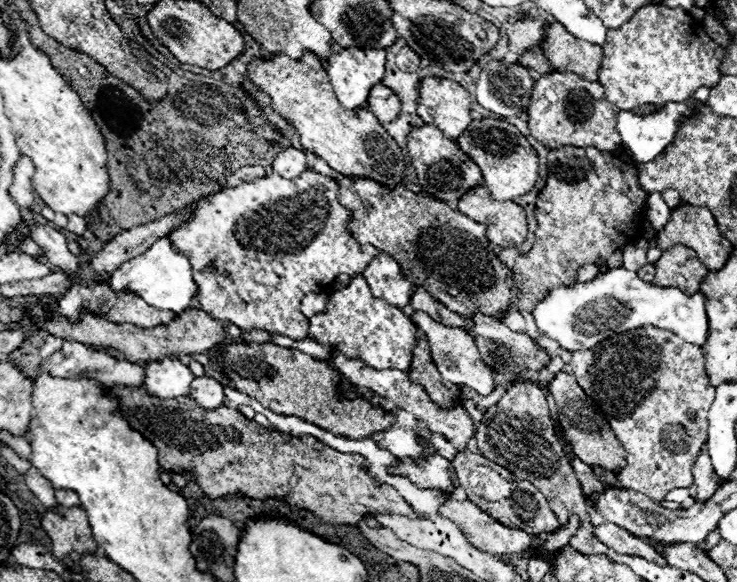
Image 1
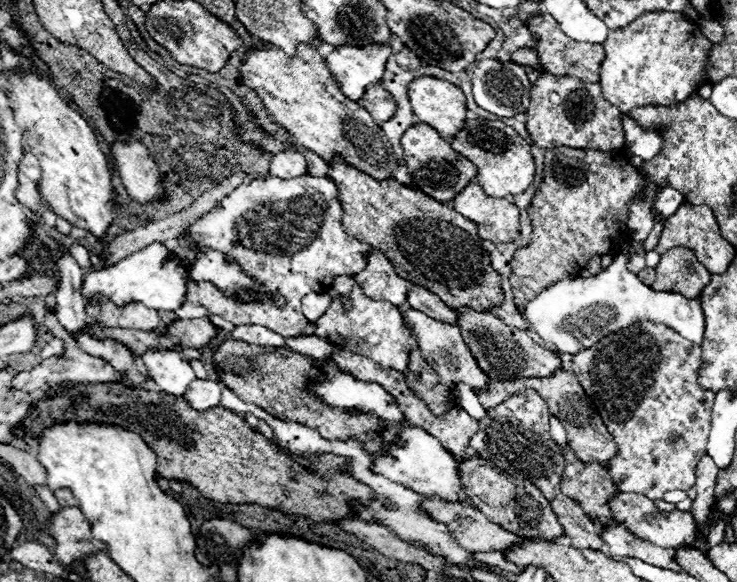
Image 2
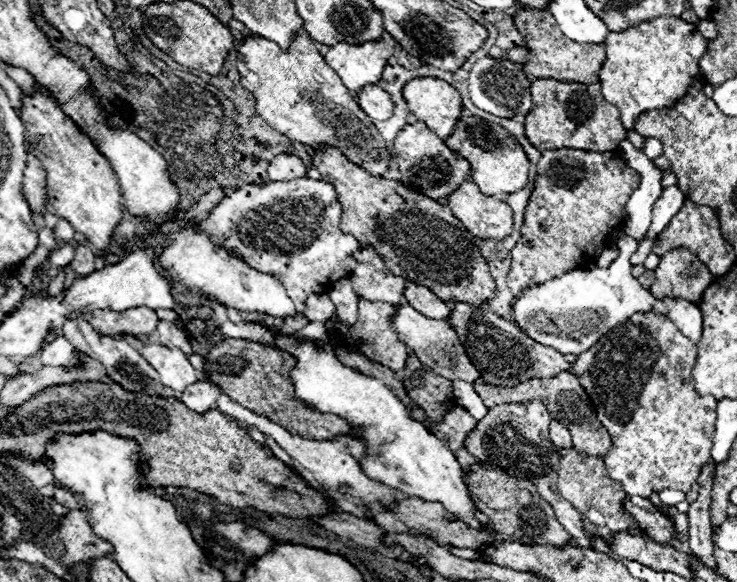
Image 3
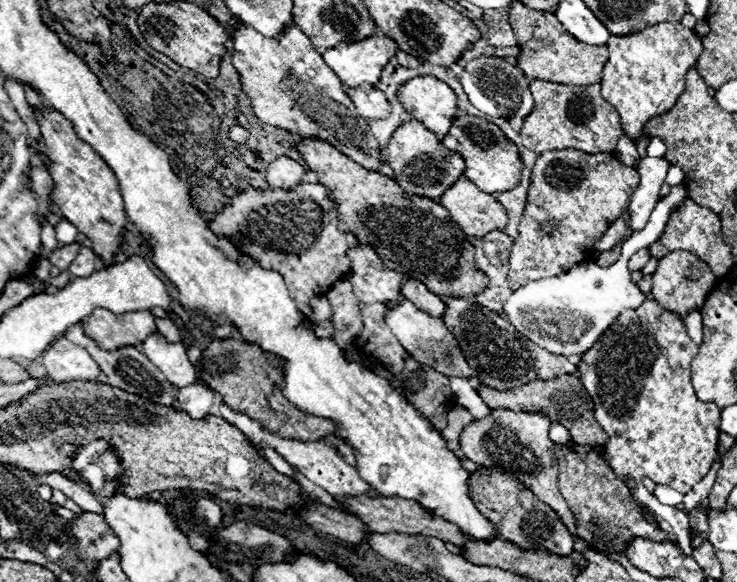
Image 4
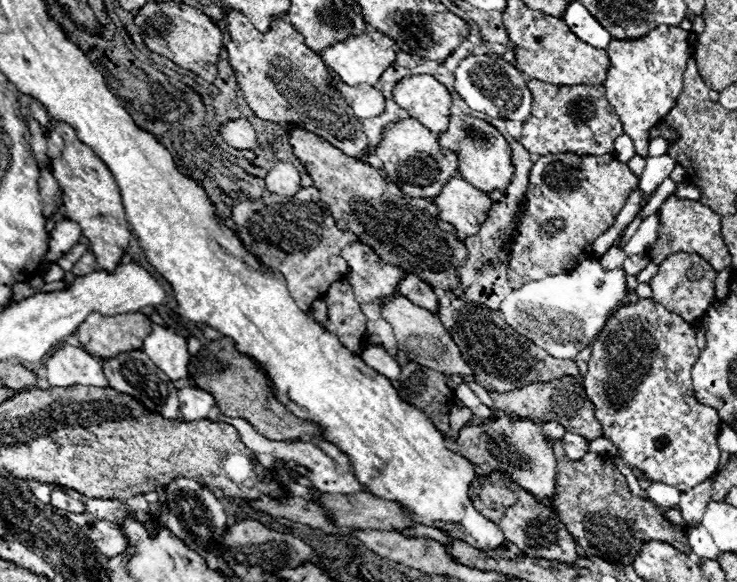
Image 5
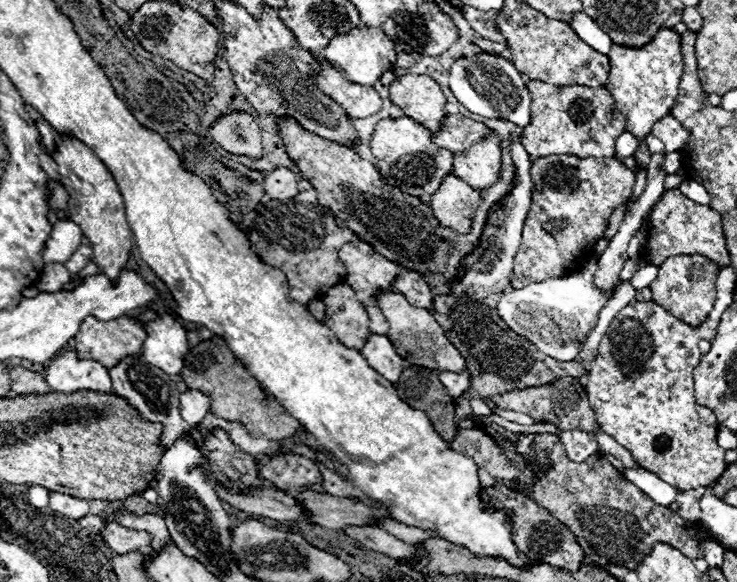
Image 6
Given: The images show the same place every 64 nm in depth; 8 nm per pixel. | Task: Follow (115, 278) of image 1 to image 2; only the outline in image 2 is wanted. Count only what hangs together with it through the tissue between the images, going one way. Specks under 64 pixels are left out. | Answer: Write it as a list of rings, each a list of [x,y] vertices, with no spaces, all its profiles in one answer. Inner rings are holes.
[[[154,242],[146,246],[142,252],[136,252],[134,256],[122,260],[120,264],[114,264],[114,268],[102,268],[86,274],[82,294],[92,298],[96,292],[102,292],[118,306],[126,302],[142,302],[154,310],[176,312],[186,302],[186,284],[188,284],[186,266],[178,258],[174,258],[162,242]]]

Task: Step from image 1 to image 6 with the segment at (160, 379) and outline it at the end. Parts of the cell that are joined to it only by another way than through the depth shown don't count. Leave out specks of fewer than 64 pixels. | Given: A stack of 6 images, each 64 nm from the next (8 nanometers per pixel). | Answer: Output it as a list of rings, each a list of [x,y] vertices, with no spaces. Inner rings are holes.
[[[162,314],[146,324],[146,332],[142,356],[168,376],[178,376],[184,368],[184,356],[188,354],[186,330],[170,314]]]

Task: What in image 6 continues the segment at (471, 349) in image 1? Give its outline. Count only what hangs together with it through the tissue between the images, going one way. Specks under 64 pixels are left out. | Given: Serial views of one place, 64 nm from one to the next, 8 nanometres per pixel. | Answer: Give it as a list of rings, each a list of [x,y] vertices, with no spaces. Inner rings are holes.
[[[380,292],[376,296],[378,308],[384,314],[386,322],[390,324],[390,342],[394,344],[394,350],[406,358],[410,364],[424,366],[430,370],[446,370],[446,372],[466,372],[466,362],[456,350],[456,346],[444,336],[442,326],[436,322],[436,318],[426,308],[416,308],[408,304],[408,300],[402,294],[396,292]]]

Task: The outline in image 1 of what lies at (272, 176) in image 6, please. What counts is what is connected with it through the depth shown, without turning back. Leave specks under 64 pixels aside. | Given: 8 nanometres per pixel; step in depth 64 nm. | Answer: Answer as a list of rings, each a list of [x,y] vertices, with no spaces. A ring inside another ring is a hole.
[[[288,146],[284,150],[280,150],[272,162],[272,168],[276,174],[280,174],[282,178],[296,178],[300,176],[308,166],[306,166],[306,156],[302,150]]]

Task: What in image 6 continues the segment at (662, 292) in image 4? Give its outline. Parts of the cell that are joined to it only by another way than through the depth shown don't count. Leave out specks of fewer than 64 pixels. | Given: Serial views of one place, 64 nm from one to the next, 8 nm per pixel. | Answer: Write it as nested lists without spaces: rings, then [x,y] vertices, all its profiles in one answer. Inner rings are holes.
[[[700,254],[670,256],[668,260],[662,262],[656,280],[650,284],[652,300],[656,304],[660,304],[664,310],[668,310],[670,314],[684,320],[686,324],[700,326],[708,318],[708,314],[712,312],[712,306],[716,300],[718,272],[720,272],[720,268]]]

